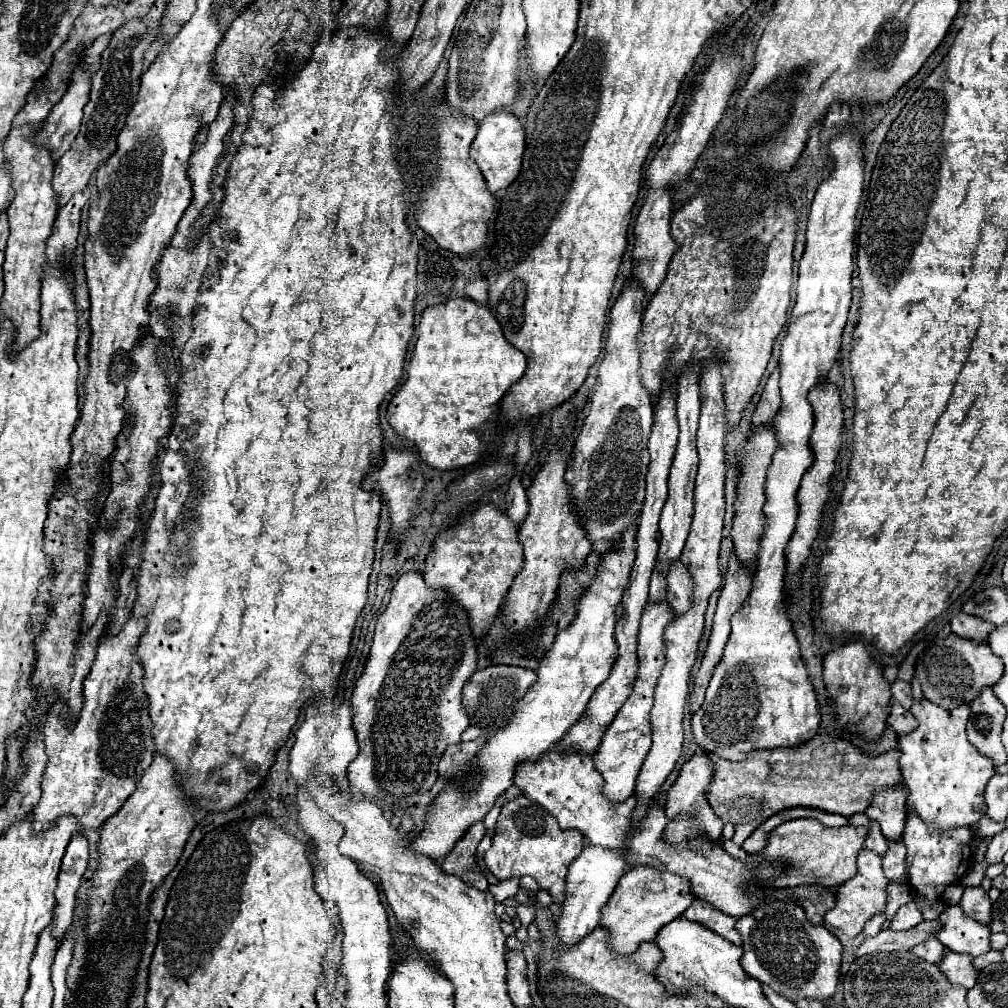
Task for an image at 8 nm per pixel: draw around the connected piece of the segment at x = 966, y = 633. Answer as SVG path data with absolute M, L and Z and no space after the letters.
M959 612L951 620L951 628L953 628L953 632L957 636L973 640L977 644L987 642L987 636L995 630L995 626L991 622L985 622L985 620L977 618L977 616L969 616L969 614L963 614L963 612Z

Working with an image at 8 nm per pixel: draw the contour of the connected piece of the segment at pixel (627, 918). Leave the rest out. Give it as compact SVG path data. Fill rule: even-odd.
M637 866L627 870L611 894L609 902L605 904L605 910L601 910L601 922L599 926L607 930L607 940L611 950L615 954L633 954L639 944L653 942L659 934L659 930L669 924L671 920L679 918L685 908L693 902L691 884L689 880L671 874L671 872L659 872L649 866Z

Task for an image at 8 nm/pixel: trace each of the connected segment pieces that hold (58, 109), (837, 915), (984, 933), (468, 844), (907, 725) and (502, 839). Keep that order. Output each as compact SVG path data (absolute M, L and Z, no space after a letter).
M109 34L99 36L93 46L85 52L85 60L81 62L81 66L73 72L73 82L69 84L65 96L61 98L59 104L53 106L53 110L49 112L49 116L45 118L45 130L41 130L41 142L45 142L45 146L51 146L51 154L53 154L53 164L57 164L57 160L71 148L71 142L75 140L77 132L79 132L79 124L81 124L81 116L83 116L83 106L89 100L89 90L91 90L91 82L89 78L93 76L93 72L99 70L99 60L101 60L101 52L107 48L109 44Z
M861 850L857 856L857 876L847 880L843 886L839 886L837 890L837 900L835 900L835 908L831 908L825 914L825 926L833 926L843 930L849 938L855 938L861 930L863 924L873 918L875 914L881 914L885 910L885 898L887 898L887 884L889 880L885 878L883 870L881 870L881 858L871 852L871 850Z
M949 906L939 916L943 928L937 932L939 942L945 944L951 952L981 956L991 950L991 930L973 918L965 916L961 906Z
M483 822L473 824L473 828L469 828L469 832L461 838L461 842L457 842L453 852L441 864L441 870L445 870L445 874L457 876L465 884L469 884L477 890L487 890L487 886L489 886L485 874L479 872L479 866L475 862L475 850L477 850L477 844L481 842L481 838L485 836L485 832L487 832L487 828Z
M893 700L893 704L891 704L891 714L889 714L887 724L897 732L897 736L907 734L907 732L913 732L913 730L917 728L915 716L913 716L909 710L901 708L901 704L895 702L895 700Z
M519 796L503 806L497 820L497 834L493 836L491 850L485 854L485 862L499 880L533 876L539 888L547 890L555 904L561 904L565 898L567 868L581 850L583 834L579 830L561 830L557 820L541 804Z

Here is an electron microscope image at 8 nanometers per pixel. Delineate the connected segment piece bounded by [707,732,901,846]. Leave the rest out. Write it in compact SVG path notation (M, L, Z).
M825 732L801 746L753 750L745 760L739 762L717 758L711 752L707 752L707 756L715 766L707 790L707 802L725 824L735 826L733 842L739 846L759 824L785 808L805 806L849 818L849 814L867 810L877 790L901 786L901 750L891 750L871 758L853 744Z

